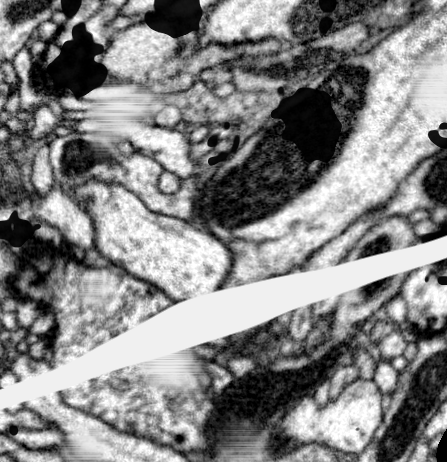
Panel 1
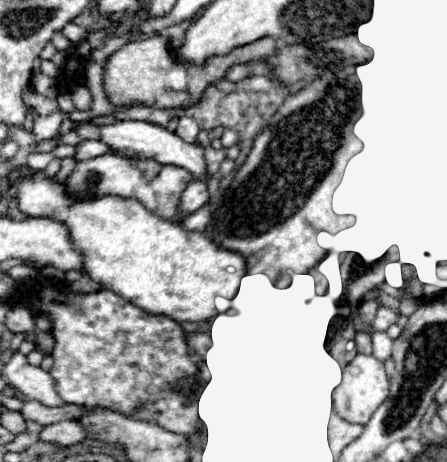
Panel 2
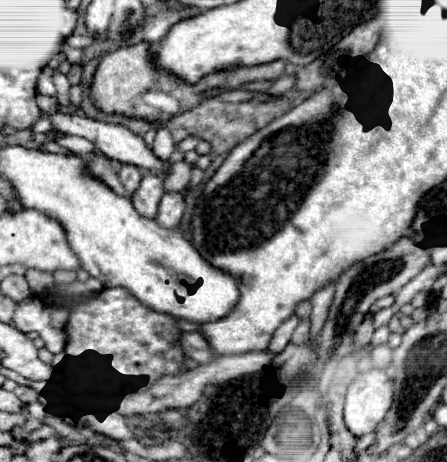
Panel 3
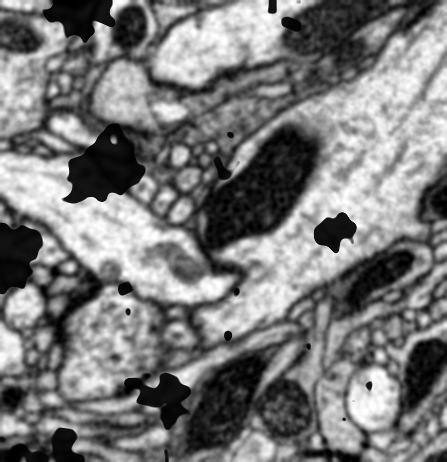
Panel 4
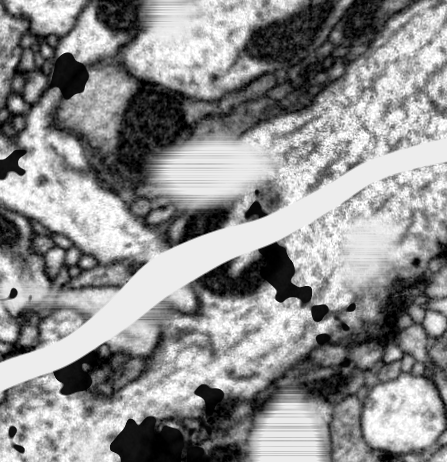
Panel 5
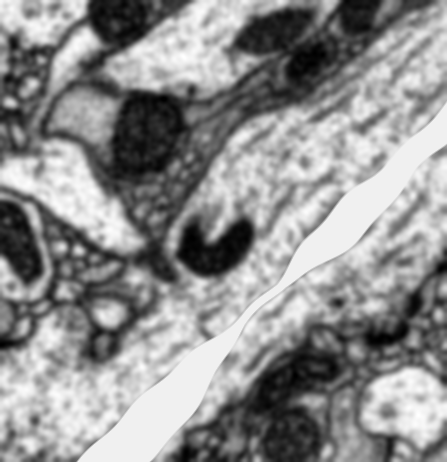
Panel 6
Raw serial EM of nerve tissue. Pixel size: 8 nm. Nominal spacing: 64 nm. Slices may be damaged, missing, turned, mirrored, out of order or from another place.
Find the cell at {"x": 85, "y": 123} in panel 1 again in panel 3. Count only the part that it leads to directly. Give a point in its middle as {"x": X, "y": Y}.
{"x": 83, "y": 146}

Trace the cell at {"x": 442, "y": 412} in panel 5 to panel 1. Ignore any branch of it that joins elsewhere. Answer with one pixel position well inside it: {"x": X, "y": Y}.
{"x": 349, "y": 424}

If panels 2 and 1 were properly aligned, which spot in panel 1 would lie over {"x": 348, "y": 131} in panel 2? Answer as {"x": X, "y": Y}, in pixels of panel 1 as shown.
{"x": 351, "y": 117}

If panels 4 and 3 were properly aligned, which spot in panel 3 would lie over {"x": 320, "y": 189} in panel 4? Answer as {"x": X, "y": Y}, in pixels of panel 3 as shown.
{"x": 321, "y": 199}

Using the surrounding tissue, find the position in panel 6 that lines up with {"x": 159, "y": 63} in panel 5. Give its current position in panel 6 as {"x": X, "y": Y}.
{"x": 151, "y": 72}

